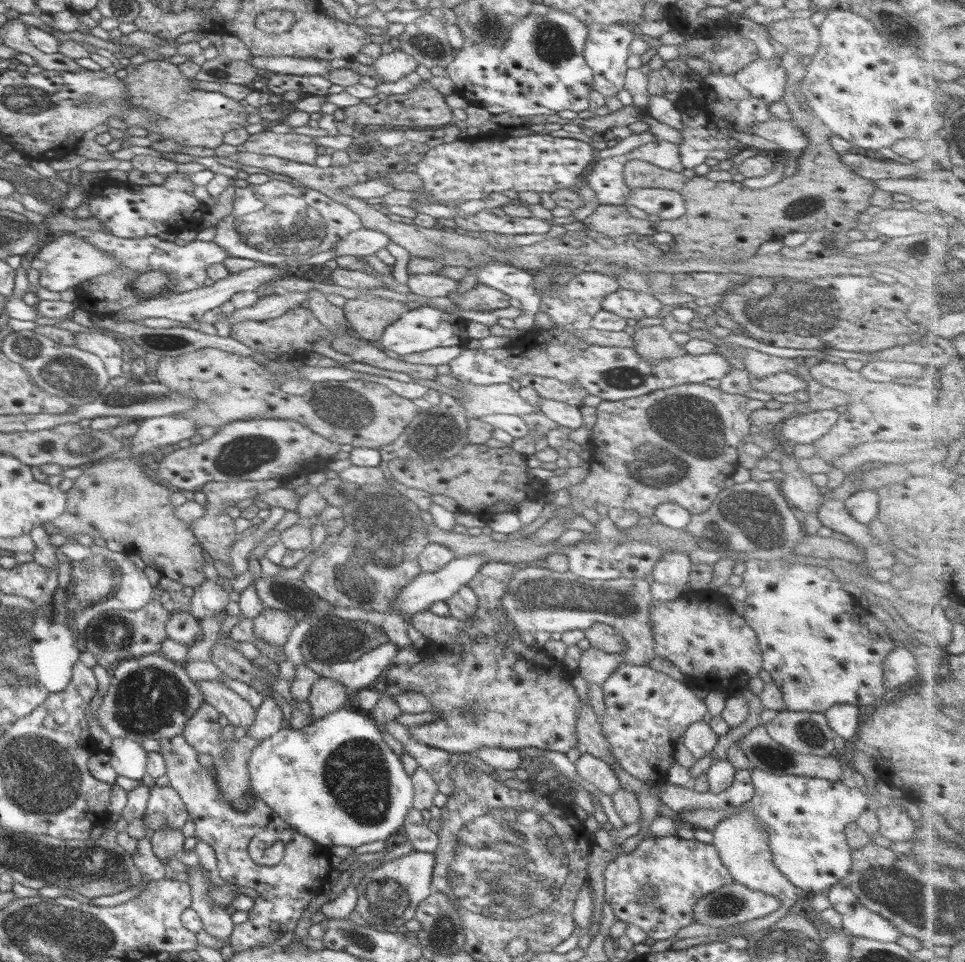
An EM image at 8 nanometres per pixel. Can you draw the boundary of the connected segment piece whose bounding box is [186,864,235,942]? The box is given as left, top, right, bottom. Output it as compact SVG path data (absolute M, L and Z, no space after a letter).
M200 864L195 867L187 867L186 874L189 876L189 879L186 880L186 882L190 886L190 908L193 909L200 918L202 929L205 934L213 936L213 938L219 940L219 942L228 942L229 935L235 925L231 922L231 916L227 914L225 907L215 904L215 902L207 895L212 884L199 872L199 867L201 867Z

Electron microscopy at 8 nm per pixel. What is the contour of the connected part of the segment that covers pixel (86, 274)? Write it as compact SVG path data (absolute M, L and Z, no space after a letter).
M71 233L61 234L59 238L45 244L37 251L31 260L31 269L39 273L39 287L51 292L60 292L68 289L79 288L82 282L89 281L94 277L111 273L120 266L120 263L105 252L90 246L84 240L74 238Z

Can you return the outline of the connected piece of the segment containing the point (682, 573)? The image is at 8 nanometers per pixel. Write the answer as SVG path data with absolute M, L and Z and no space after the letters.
M679 551L664 552L661 554L661 558L658 558L657 562L653 564L651 575L657 583L681 586L688 582L690 570L691 562L687 554Z

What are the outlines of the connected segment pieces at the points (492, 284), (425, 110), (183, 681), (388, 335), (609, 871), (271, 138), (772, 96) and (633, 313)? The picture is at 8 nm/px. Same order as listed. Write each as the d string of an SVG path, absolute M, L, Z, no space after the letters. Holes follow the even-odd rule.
M497 262L474 268L477 269L477 284L519 301L521 314L513 319L513 329L527 332L534 324L534 315L538 312L540 302L532 286L532 272Z
M422 81L419 86L411 88L409 92L401 95L386 95L381 97L379 103L368 105L357 103L343 108L343 114L348 124L361 124L362 126L411 126L411 129L421 129L421 126L433 126L439 128L454 120L450 108L444 101L444 96L436 89L433 89L427 81Z
M146 654L118 662L95 711L99 726L111 739L126 736L140 743L146 738L158 741L181 735L186 720L203 703L203 695L185 673L183 663L165 659L159 654Z
M421 305L419 308L408 310L401 314L400 319L389 324L376 344L381 349L391 350L391 352L395 352L399 356L417 354L417 352L425 352L425 350L437 347L464 347L469 340L465 331L466 324L467 322L463 318L457 318L435 308Z
M676 834L669 836L645 837L640 840L635 850L629 854L619 853L611 860L603 870L604 900L609 902L616 920L638 926L649 938L653 940L667 940L671 938L679 928L694 922L691 915L693 904L713 892L715 888L732 883L729 872L721 865L716 848L712 844L705 844L696 839L681 839ZM645 888L653 888L655 897L649 902L643 902Z
M263 130L251 134L245 142L235 146L236 152L252 152L263 156L276 156L301 164L315 164L317 144L313 138L295 133L273 133Z
M757 57L733 75L751 97L765 104L777 102L784 93L786 72L773 59Z
M616 289L613 293L607 294L601 302L601 309L610 314L619 316L623 319L634 319L639 323L643 322L658 322L663 315L661 313L661 305L651 295L646 292Z

